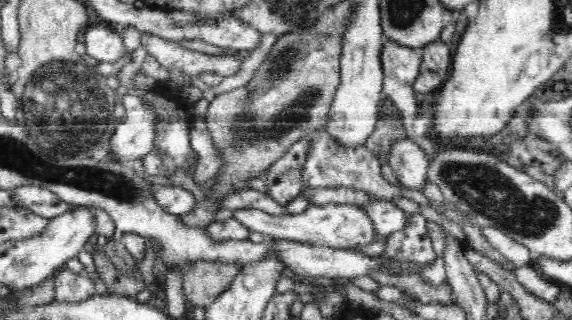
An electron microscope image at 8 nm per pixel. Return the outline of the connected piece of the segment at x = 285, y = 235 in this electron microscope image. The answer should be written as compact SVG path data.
M329 203L323 206L312 204L304 213L285 215L271 215L254 208L235 210L234 218L249 227L251 231L262 233L266 238L288 239L332 249L346 249L364 247L368 243L375 242L378 237L378 232L368 214L362 208L349 204Z

